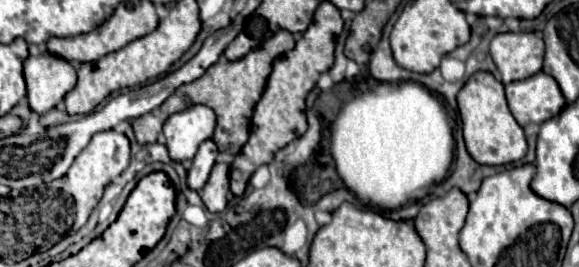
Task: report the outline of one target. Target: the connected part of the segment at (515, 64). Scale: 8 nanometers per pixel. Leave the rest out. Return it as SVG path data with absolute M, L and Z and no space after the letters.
M528 31L498 33L490 43L490 55L506 85L532 77L542 69L544 41Z

